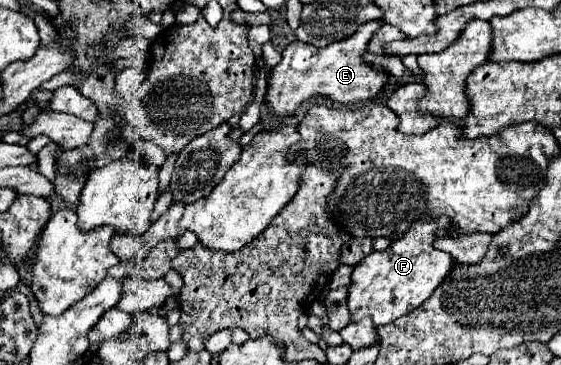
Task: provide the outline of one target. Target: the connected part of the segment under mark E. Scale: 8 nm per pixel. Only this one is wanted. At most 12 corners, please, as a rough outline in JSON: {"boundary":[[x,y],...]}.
{"boundary":[[383,19],[315,47],[293,41],[267,105],[291,115],[313,95],[367,101],[389,73],[365,61]]}

